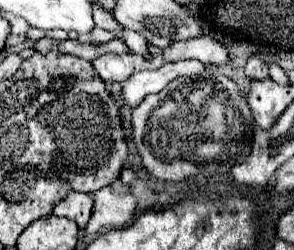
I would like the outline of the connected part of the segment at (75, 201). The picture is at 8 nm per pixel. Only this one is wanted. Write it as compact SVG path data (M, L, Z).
M70 192L54 208L56 216L64 216L64 218L74 220L82 230L88 224L90 212L92 212L92 198L90 198L90 194L82 194L82 192Z

